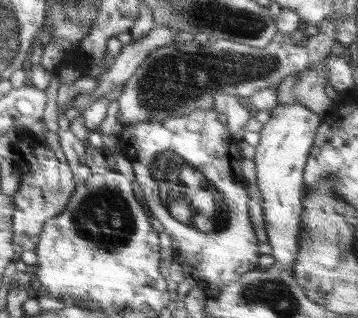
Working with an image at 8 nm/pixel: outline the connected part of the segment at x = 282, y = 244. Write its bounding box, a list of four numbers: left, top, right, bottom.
[255,103,322,267]

